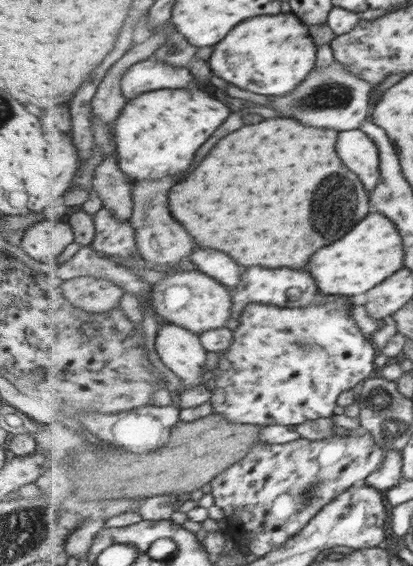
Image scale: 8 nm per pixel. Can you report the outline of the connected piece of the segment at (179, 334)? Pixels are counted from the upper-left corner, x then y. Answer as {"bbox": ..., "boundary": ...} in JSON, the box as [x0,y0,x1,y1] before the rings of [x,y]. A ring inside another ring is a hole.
{"bbox":[155,322,207,389],"boundary":[[[171,322],[163,324],[155,338],[155,349],[162,363],[182,381],[183,389],[203,384],[201,377],[207,349],[199,334]]]}

